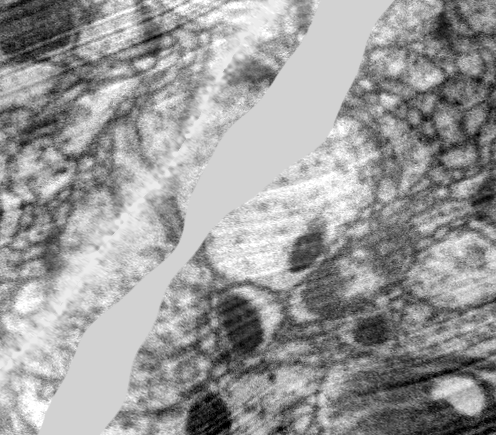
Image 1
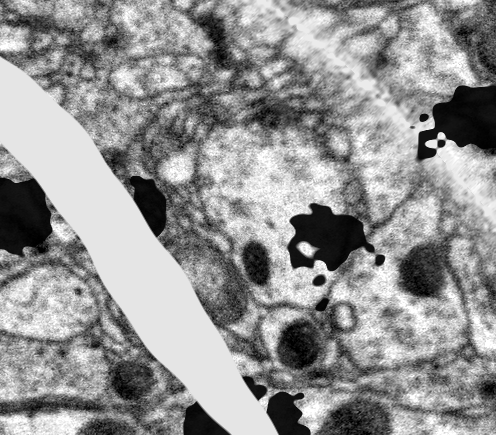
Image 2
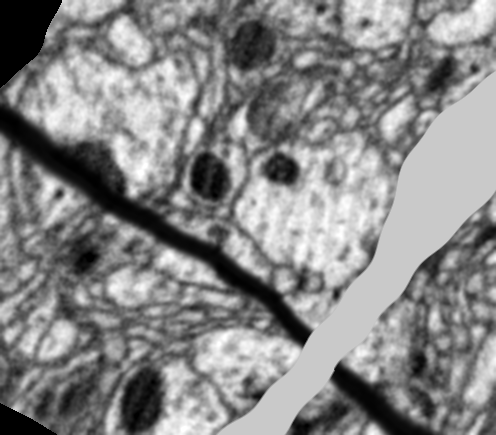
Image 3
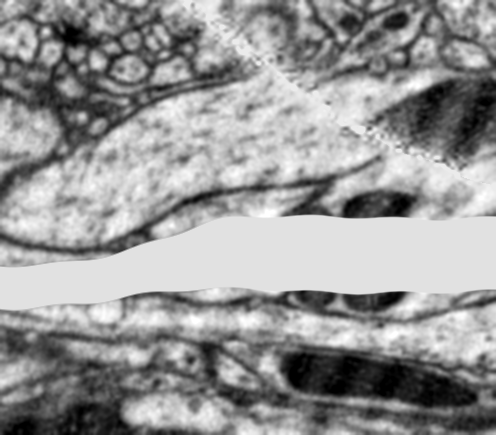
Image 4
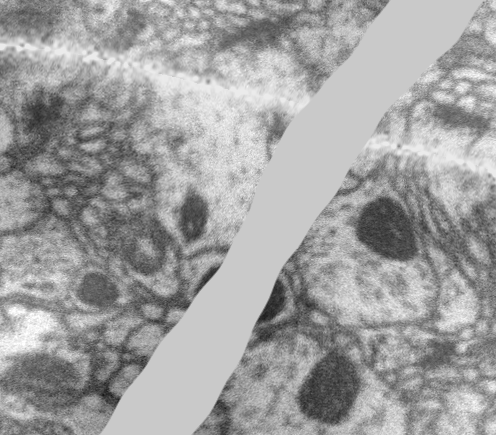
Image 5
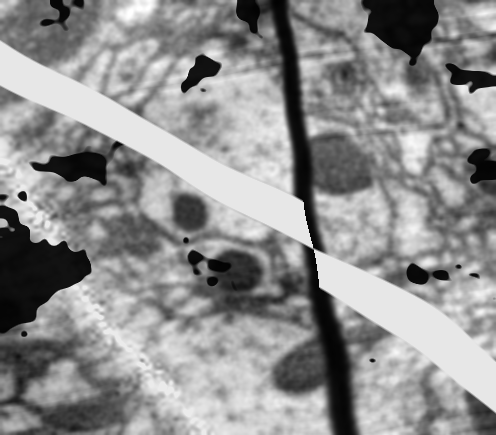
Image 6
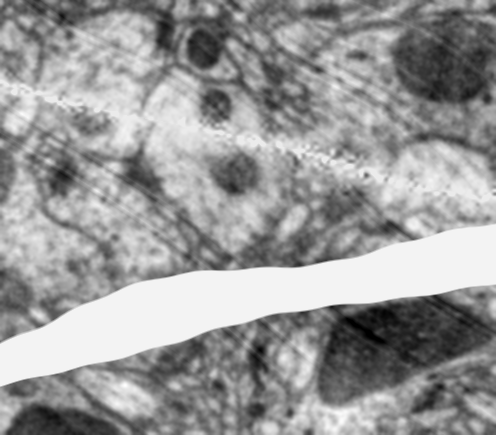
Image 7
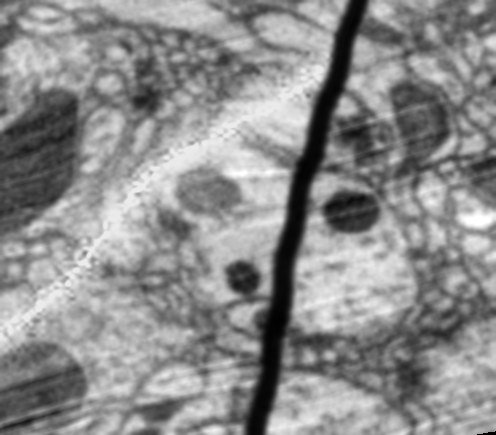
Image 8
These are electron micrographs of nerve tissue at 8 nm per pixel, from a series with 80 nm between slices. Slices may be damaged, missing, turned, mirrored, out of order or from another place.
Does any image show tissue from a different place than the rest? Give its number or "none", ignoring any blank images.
4

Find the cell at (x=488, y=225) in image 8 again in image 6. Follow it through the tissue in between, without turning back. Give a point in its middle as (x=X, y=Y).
(x=454, y=192)

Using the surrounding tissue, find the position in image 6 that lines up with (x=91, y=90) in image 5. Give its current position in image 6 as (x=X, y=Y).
(x=99, y=70)

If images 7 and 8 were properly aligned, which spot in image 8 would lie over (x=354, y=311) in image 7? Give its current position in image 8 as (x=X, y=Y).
(x=56, y=197)

